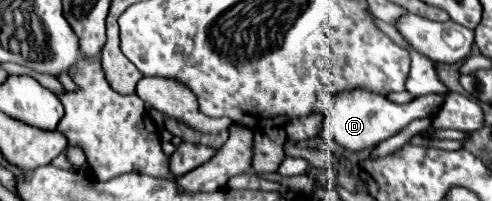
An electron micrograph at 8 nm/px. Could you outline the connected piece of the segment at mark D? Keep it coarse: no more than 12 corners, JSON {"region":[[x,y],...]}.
{"region":[[340,93],[326,127],[340,147],[374,147],[416,119],[436,117],[444,93],[400,103]]}

